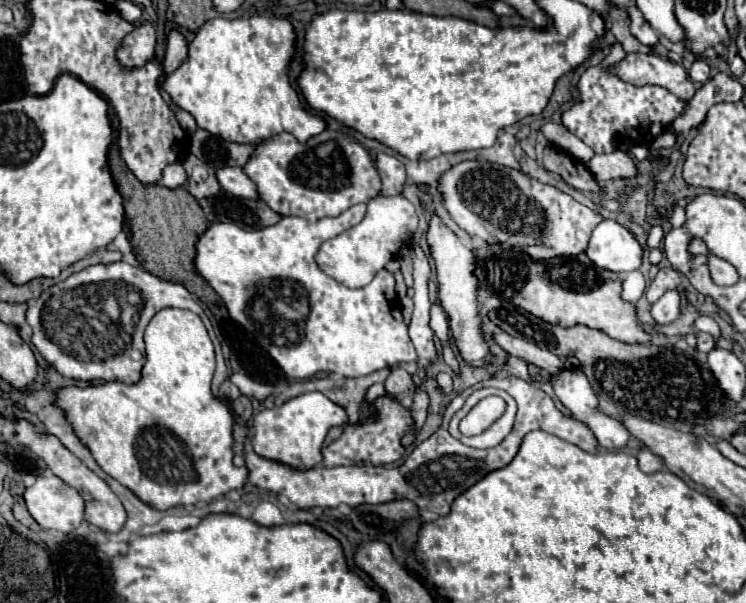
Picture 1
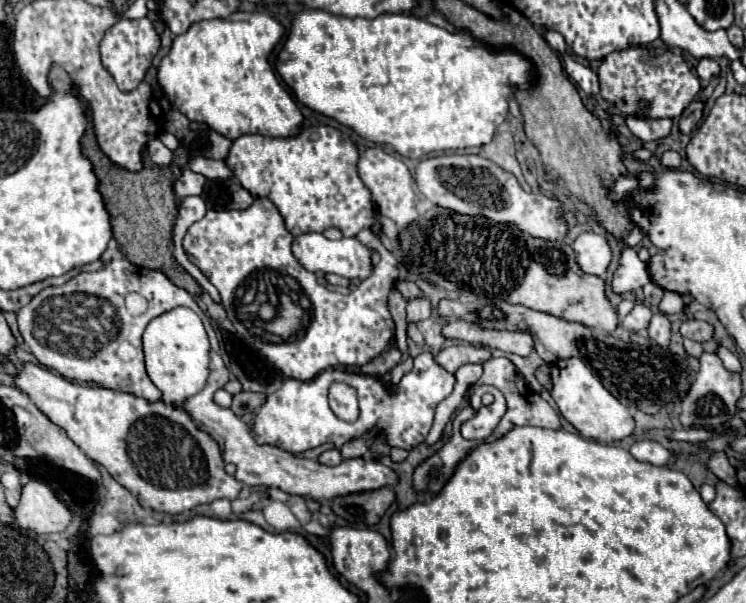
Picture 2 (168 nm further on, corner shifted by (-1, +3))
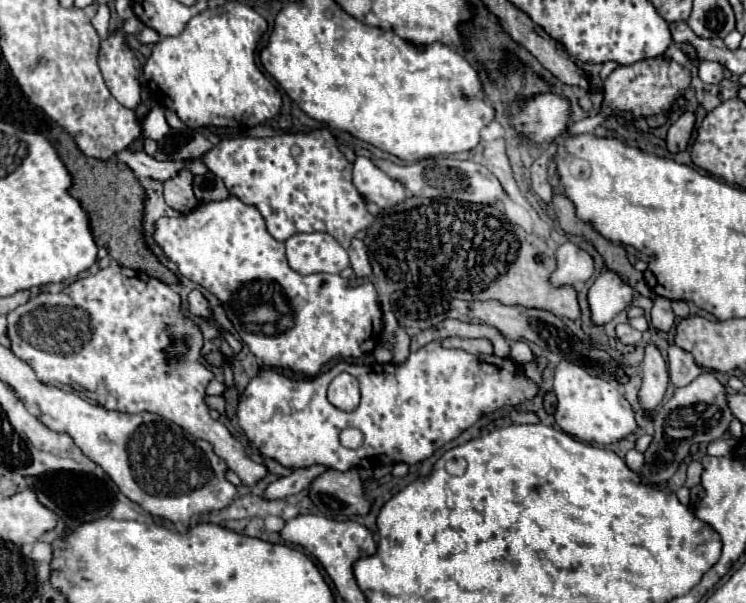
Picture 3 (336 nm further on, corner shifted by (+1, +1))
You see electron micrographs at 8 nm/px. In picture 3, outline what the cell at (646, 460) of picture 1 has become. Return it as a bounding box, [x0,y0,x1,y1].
[624,450,644,472]

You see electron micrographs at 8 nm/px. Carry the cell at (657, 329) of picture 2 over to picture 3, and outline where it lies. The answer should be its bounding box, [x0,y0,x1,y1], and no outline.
[638,344,668,414]

